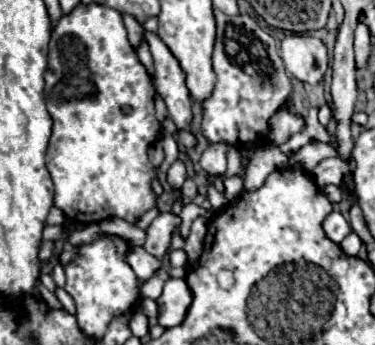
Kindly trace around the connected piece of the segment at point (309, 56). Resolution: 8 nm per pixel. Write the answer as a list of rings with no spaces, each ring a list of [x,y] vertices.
[[[288,33],[280,41],[280,51],[286,71],[302,83],[316,85],[328,71],[328,49],[322,39]]]

